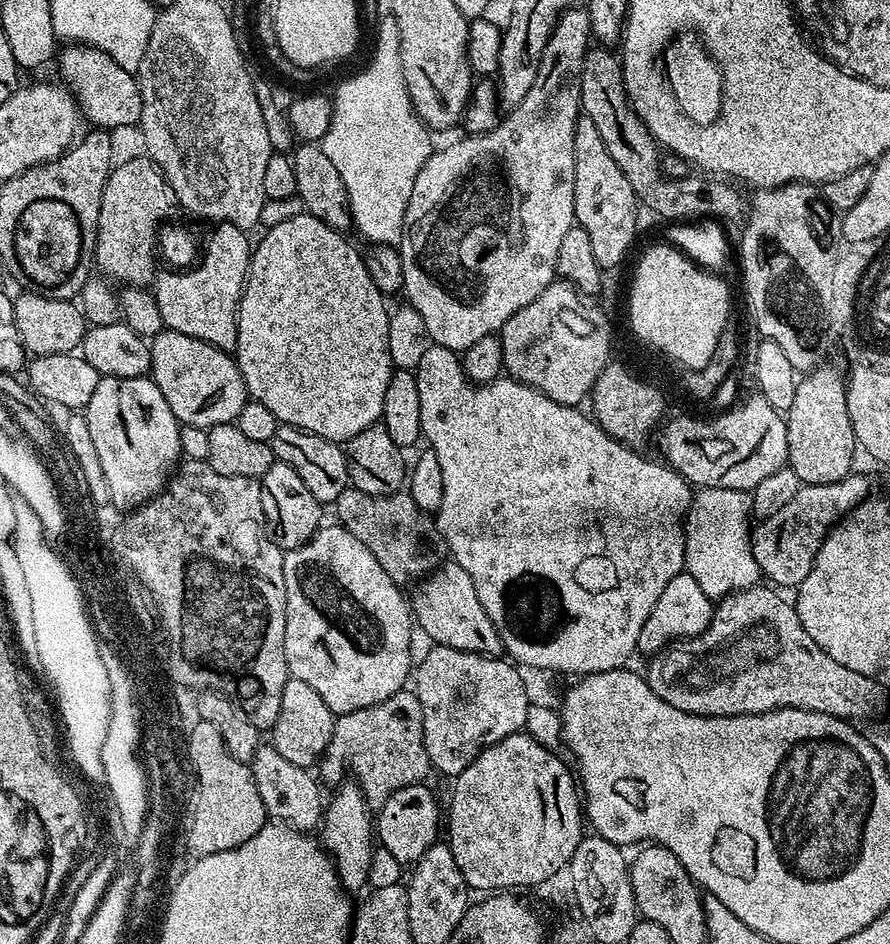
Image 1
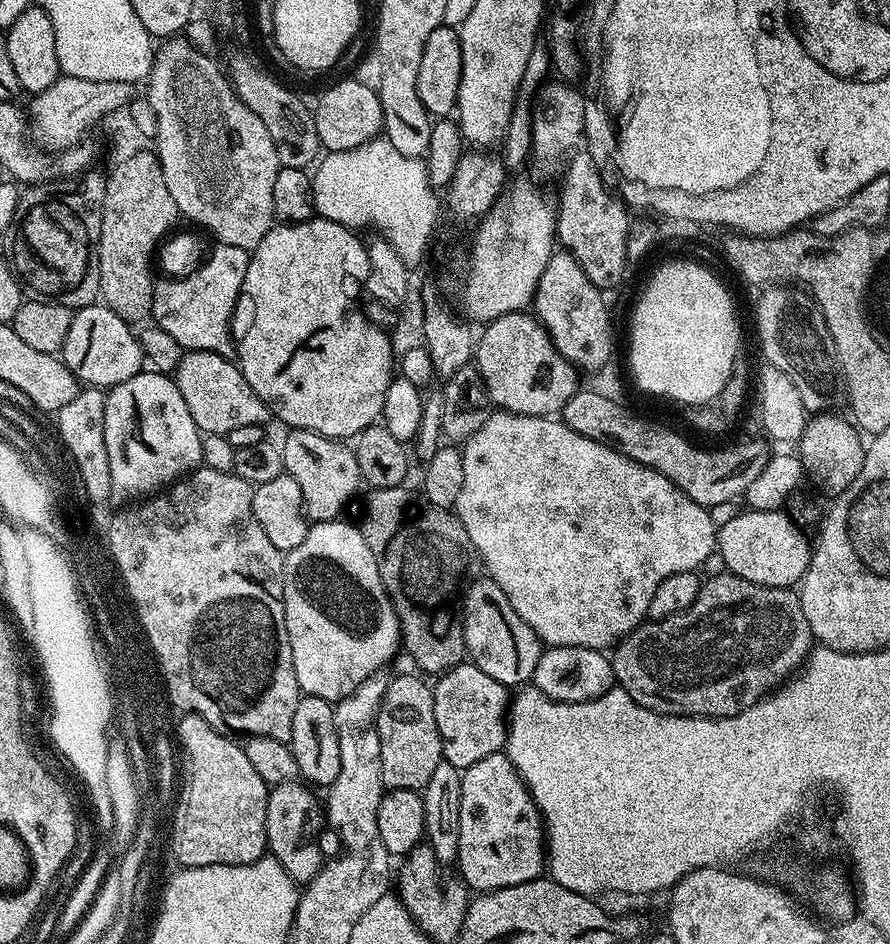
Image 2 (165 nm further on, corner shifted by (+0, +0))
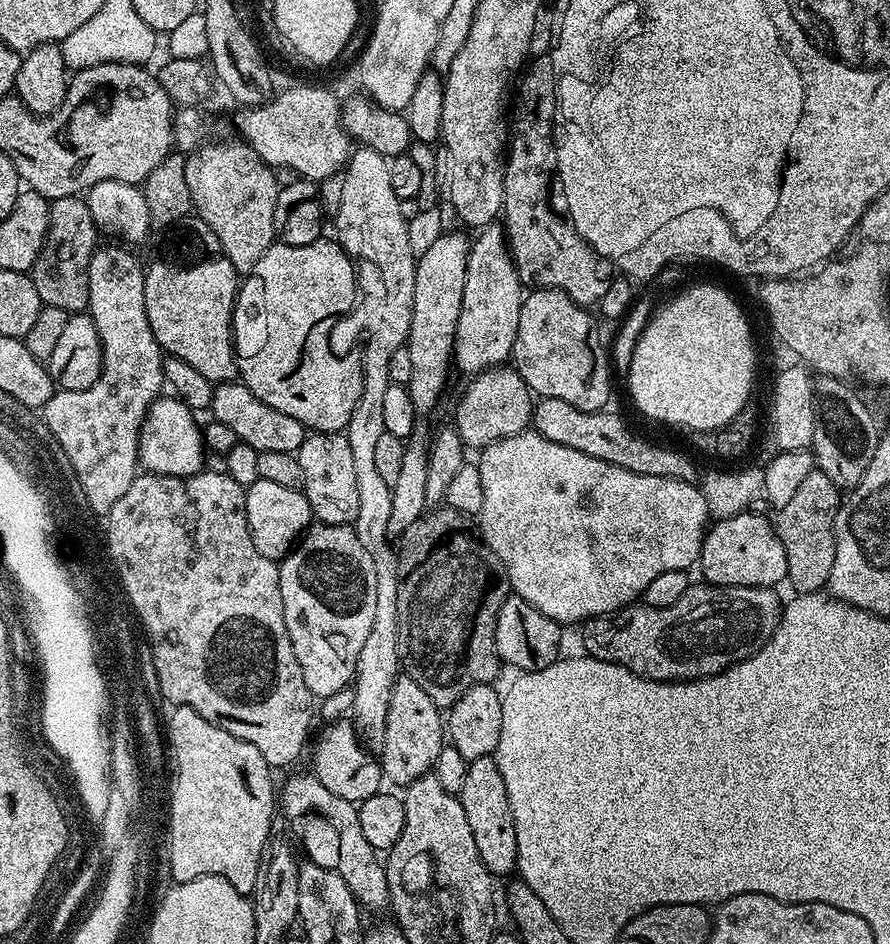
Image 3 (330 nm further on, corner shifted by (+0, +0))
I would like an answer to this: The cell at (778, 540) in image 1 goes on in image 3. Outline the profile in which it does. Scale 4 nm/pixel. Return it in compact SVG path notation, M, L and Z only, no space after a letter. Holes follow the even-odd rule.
M742 511L737 516L716 520L707 529L698 561L698 569L704 575L701 577L707 583L771 588L787 577L786 550L773 521L764 516L755 516L753 512Z

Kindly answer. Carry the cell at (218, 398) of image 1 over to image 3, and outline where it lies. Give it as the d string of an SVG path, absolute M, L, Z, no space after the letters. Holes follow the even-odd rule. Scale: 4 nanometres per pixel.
M220 382L212 390L212 406L210 415L220 424L232 428L235 439L248 444L255 452L280 450L295 453L302 446L306 429L298 418L290 418L290 414L282 414L282 410L274 410L274 406L266 406L262 398L258 398L242 382Z

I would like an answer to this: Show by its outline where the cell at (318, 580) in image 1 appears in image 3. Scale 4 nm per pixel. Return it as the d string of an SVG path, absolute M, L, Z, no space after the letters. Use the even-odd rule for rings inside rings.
M317 523L309 527L298 546L279 561L278 567L284 621L294 646L294 658L298 658L298 666L302 666L302 678L306 678L306 686L313 697L338 694L353 683L358 654L362 654L362 645L366 643L370 626L374 623L374 605L378 602L374 562L351 527Z

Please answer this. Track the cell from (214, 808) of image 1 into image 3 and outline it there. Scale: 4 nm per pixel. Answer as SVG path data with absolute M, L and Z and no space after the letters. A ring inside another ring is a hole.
M188 710L186 713L180 711L177 717L172 718L170 720L170 736L172 738L172 753L178 761L178 783L174 795L175 805L172 807L172 813L170 814L170 870L173 879L178 884L185 884L203 876L221 876L226 882L230 882L230 886L234 886L234 890L245 894L255 892L260 862L265 859L266 849L270 844L268 835L272 832L272 811L275 813L278 808L278 796L274 788L272 792L273 769L269 768L266 758L262 758L262 754L258 754L258 746L230 734L226 729L219 732L213 723L205 723L200 720L195 711Z

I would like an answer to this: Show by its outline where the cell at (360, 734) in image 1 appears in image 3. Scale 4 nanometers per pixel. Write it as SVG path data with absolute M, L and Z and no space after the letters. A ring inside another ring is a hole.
M406 674L397 676L394 682L390 706L386 710L386 718L382 721L382 739L379 744L378 759L383 779L387 783L389 780L392 784L400 784L399 786L410 785L418 778L429 775L436 767L438 754L446 746L446 724L442 719L441 709L437 708L430 694L426 694L426 690L422 690L422 686L418 686L418 682L414 682L414 678Z

